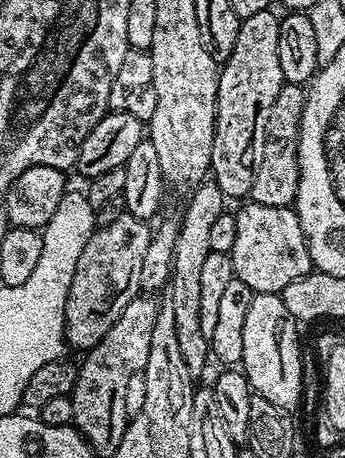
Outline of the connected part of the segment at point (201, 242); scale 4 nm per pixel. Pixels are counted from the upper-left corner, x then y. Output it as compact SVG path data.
M213 180L201 181L198 191L190 200L186 208L186 216L179 227L176 256L174 257L174 271L168 283L170 290L170 306L168 312L174 317L176 324L176 341L180 344L180 356L194 376L198 376L206 366L206 358L211 357L210 339L200 332L200 275L204 260L212 253L212 223L216 216L224 213L224 195L222 189Z

